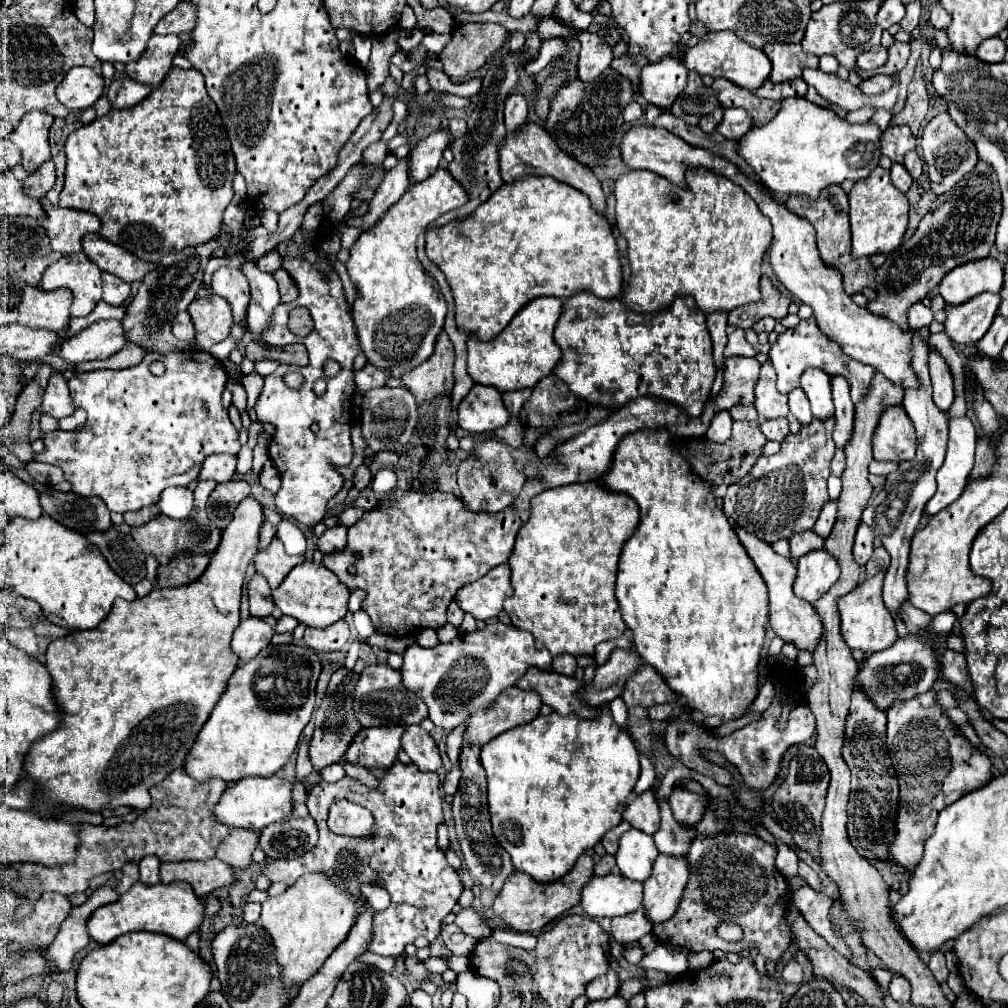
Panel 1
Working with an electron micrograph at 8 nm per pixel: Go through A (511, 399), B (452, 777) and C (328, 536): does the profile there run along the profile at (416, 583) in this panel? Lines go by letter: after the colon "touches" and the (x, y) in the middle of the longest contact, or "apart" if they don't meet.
A: apart
B: apart
C: touches (343, 547)

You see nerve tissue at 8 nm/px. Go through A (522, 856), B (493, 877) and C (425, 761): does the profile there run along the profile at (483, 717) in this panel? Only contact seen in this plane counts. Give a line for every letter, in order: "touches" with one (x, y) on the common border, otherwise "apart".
A: touches (510, 729)
B: touches (473, 743)
C: apart

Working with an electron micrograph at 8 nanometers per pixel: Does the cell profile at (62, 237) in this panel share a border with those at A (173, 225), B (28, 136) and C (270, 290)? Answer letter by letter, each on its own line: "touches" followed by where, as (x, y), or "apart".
A: touches (84, 210)
B: apart
C: apart

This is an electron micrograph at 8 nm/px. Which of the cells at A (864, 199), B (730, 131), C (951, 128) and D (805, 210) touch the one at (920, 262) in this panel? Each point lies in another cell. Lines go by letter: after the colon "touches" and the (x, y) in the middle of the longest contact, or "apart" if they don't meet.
A: touches (894, 249)
B: apart
C: touches (960, 180)
D: touches (875, 280)

